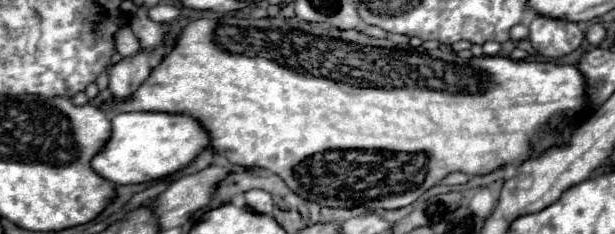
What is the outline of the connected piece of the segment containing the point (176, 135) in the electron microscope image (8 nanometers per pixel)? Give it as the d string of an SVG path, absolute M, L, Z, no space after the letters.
M128 112L128 114L116 114L112 120L112 132L104 148L90 160L90 166L96 174L100 174L104 180L112 184L140 184L140 182L152 182L158 178L164 178L168 174L174 174L176 170L188 166L206 146L210 146L210 138L206 130L190 116L182 114L162 114L162 112Z

